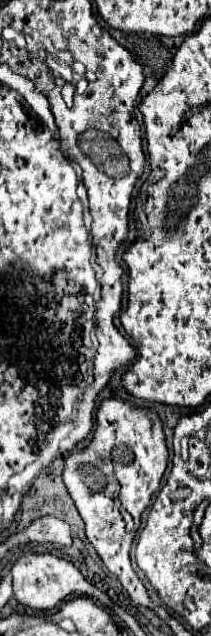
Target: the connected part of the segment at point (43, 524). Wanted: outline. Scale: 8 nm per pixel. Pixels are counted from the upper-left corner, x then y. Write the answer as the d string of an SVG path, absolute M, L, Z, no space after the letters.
M52 515L32 521L22 533L16 533L16 537L18 537L18 543L36 541L36 543L54 543L58 547L72 545L70 525L62 519L52 517Z

